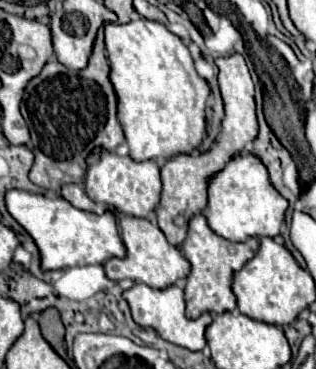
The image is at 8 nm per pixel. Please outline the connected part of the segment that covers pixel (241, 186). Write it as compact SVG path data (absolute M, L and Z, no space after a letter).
M235 154L229 158L227 166L219 170L219 174L211 176L211 182L207 186L209 204L203 212L211 230L225 240L231 242L245 242L247 238L261 238L271 236L275 238L279 234L279 228L285 218L287 200L271 186L267 168L255 154Z

